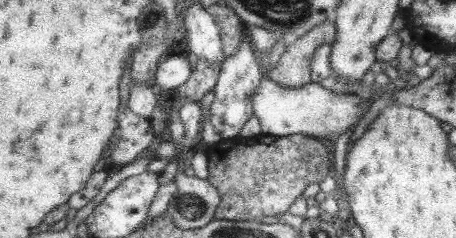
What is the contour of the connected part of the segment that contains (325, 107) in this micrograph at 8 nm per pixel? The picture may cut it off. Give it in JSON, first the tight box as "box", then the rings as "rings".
{"box":[249,74,369,141],"rings":[[[265,74],[259,88],[249,100],[252,102],[252,115],[259,120],[263,136],[285,137],[303,134],[322,141],[327,139],[329,134],[339,135],[346,132],[369,108],[367,100],[353,94],[331,92],[314,82],[299,88],[283,88],[282,85],[269,80]]]}

